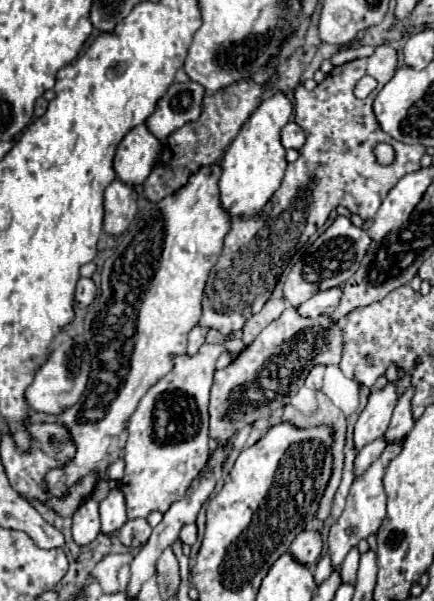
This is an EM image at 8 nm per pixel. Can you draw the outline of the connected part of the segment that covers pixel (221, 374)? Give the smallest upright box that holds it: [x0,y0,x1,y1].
[208,307,344,447]

